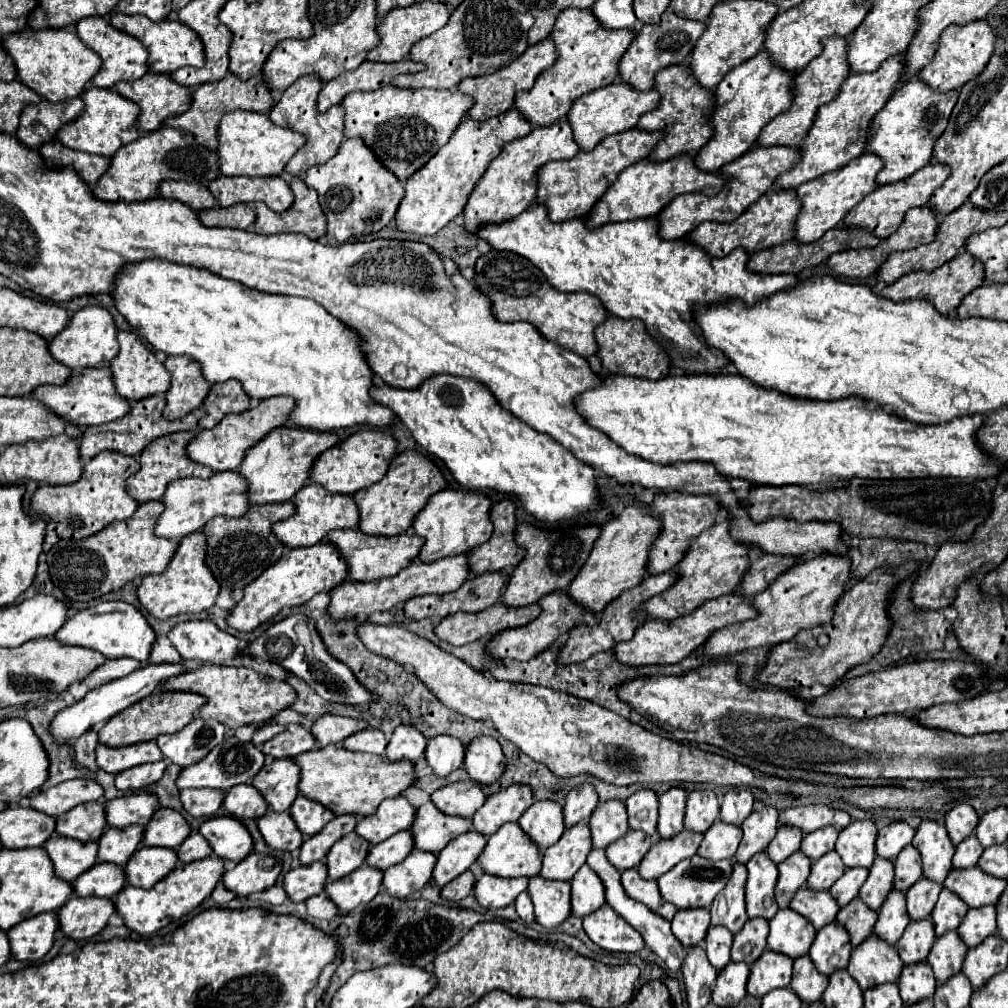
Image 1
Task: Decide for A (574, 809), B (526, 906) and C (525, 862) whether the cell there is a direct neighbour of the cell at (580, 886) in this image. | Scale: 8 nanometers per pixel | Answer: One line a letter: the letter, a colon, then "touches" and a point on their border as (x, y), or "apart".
A: apart
B: apart
C: apart

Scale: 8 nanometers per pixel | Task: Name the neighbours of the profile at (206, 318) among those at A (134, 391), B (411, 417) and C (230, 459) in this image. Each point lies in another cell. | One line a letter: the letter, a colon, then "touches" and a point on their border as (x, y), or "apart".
A: touches (144, 340)
B: touches (380, 403)
C: touches (284, 395)

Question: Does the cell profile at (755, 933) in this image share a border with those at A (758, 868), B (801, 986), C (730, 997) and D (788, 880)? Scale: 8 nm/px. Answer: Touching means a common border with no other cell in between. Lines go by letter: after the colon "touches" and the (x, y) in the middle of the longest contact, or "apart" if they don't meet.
A: touches (760, 917)
B: apart
C: touches (741, 961)
D: apart

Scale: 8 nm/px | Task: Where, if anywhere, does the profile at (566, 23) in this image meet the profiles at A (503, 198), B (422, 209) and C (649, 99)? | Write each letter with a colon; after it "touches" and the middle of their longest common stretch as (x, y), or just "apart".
A: touches (550, 124)
B: touches (524, 116)
C: touches (589, 92)

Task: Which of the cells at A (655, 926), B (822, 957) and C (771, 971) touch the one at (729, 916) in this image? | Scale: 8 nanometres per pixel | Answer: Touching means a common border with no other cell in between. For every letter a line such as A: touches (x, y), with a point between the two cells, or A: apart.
A: apart
B: apart
C: apart

